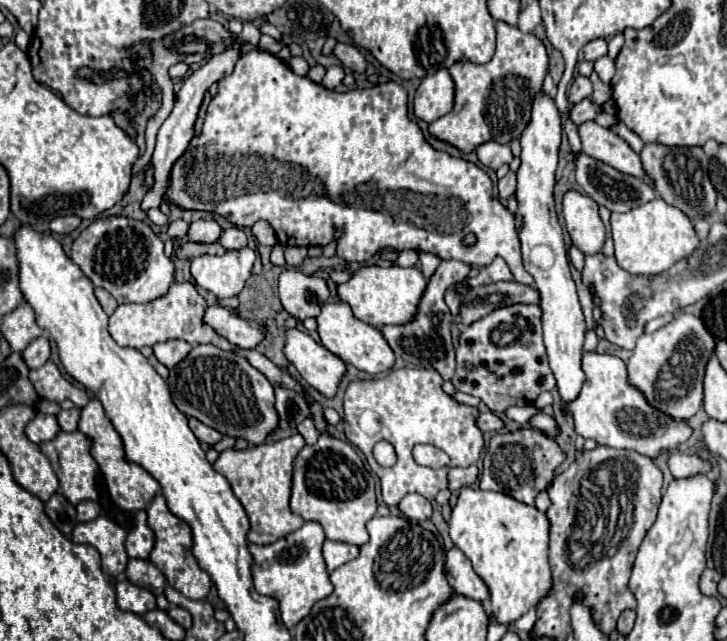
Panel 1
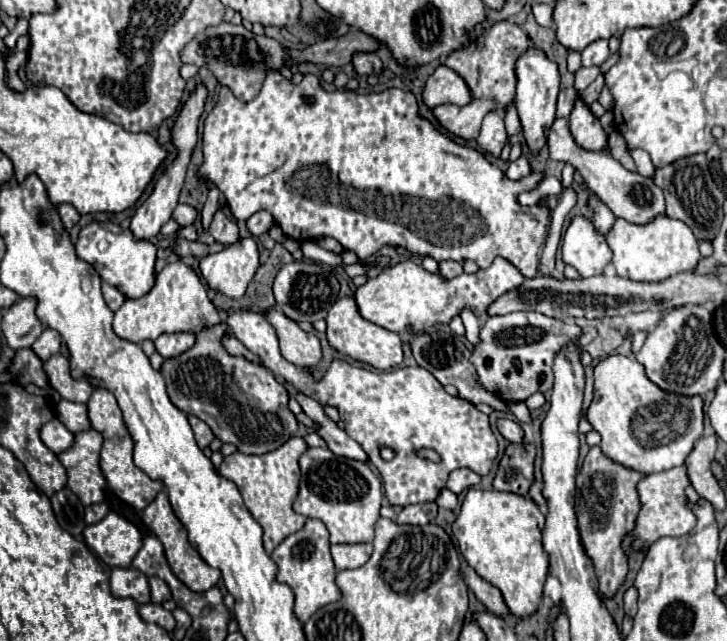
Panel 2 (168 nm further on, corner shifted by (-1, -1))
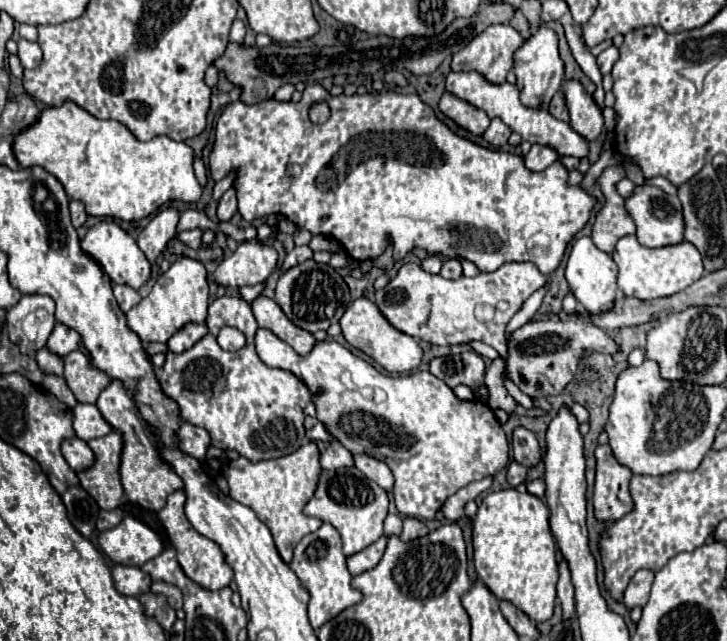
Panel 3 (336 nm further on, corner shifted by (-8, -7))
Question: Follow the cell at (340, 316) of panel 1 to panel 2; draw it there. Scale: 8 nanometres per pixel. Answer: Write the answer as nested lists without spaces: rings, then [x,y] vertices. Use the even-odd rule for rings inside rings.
[[[353,297],[339,299],[327,315],[327,339],[343,355],[349,355],[361,363],[367,363],[375,369],[391,369],[403,361],[403,343],[401,337],[393,331],[387,331],[361,317]]]

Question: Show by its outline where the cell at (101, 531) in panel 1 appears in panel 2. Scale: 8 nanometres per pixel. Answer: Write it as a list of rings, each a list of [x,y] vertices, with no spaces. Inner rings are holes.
[[[111,511],[103,521],[95,523],[95,525],[89,525],[85,529],[85,543],[109,567],[129,567],[131,561],[133,561],[133,557],[135,557],[135,553],[143,545],[143,535],[141,535],[141,531],[131,521],[127,521],[125,517],[121,517],[121,515],[117,515],[117,513]]]

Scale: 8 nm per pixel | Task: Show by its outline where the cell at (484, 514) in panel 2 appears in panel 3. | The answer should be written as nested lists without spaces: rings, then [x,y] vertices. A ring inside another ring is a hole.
[[[516,489],[488,493],[472,519],[472,547],[478,579],[498,599],[514,603],[536,623],[552,617],[558,581],[558,555],[548,527],[548,507],[542,499]]]

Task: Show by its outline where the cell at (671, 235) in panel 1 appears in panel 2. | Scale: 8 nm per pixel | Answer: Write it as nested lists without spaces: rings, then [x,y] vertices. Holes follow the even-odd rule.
[[[667,215],[657,217],[651,225],[631,225],[629,221],[617,219],[611,233],[607,235],[607,245],[613,251],[613,267],[619,277],[631,281],[665,281],[683,271],[691,271],[699,261],[699,243],[691,229],[683,225],[683,221],[675,221]]]

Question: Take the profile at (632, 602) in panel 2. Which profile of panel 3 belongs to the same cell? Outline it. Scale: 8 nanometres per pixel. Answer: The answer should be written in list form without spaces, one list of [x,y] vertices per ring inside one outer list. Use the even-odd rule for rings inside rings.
[[[646,569],[636,571],[624,591],[626,609],[632,611],[634,607],[644,607],[650,595],[650,585],[652,585],[652,571],[646,571]]]

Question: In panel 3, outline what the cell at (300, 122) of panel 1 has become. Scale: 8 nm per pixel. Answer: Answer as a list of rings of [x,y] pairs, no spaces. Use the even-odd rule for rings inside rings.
[[[308,85],[304,89],[304,97],[298,103],[292,101],[278,101],[278,99],[266,99],[258,105],[246,105],[242,101],[228,103],[226,109],[222,111],[218,123],[216,123],[216,139],[208,157],[210,165],[210,175],[214,181],[220,181],[234,173],[234,183],[232,187],[238,193],[238,211],[246,221],[256,221],[260,217],[266,217],[270,213],[280,213],[286,219],[290,219],[296,227],[308,229],[312,235],[328,235],[336,239],[346,253],[356,259],[356,261],[366,261],[366,259],[376,259],[380,257],[388,245],[392,245],[394,259],[402,259],[406,253],[412,249],[426,249],[430,255],[444,255],[448,259],[466,259],[472,261],[480,271],[496,271],[500,265],[510,263],[510,261],[528,261],[542,271],[542,275],[550,275],[560,259],[564,257],[564,251],[572,237],[588,223],[590,209],[594,207],[594,199],[582,191],[580,187],[570,187],[568,181],[568,169],[556,161],[550,167],[546,167],[540,173],[532,173],[524,167],[522,157],[506,153],[506,151],[494,151],[494,149],[484,149],[480,145],[474,145],[472,141],[458,137],[452,133],[436,115],[434,111],[420,101],[420,97],[414,95],[400,95],[400,93],[368,93],[368,95],[338,95],[332,97],[322,85]],[[314,101],[326,101],[330,105],[330,119],[324,125],[314,125],[308,119],[308,109]]]

